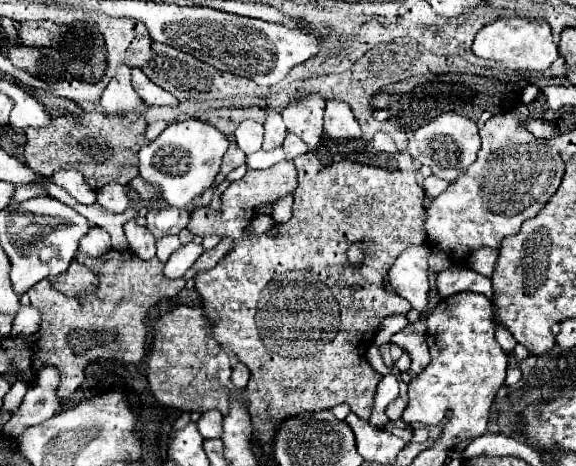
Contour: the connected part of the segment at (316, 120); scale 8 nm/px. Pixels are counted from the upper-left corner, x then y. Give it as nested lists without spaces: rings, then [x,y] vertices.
[[[316,93],[290,99],[282,109],[282,119],[286,129],[298,135],[310,149],[316,149],[322,137],[322,109],[324,99]]]

